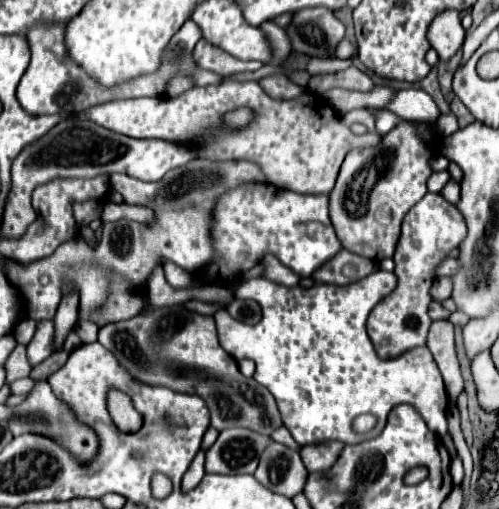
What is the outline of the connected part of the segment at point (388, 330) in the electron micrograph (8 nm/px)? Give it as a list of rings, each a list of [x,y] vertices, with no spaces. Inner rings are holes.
[[[428,192],[406,214],[394,254],[394,274],[398,278],[398,284],[392,294],[388,294],[374,306],[366,324],[368,336],[380,358],[394,358],[406,350],[426,344],[426,334],[432,322],[428,316],[428,304],[432,302],[430,286],[434,282],[434,270],[446,258],[446,254],[464,240],[464,236],[466,224],[462,214],[456,206],[450,206],[450,202],[442,198],[442,194]]]

